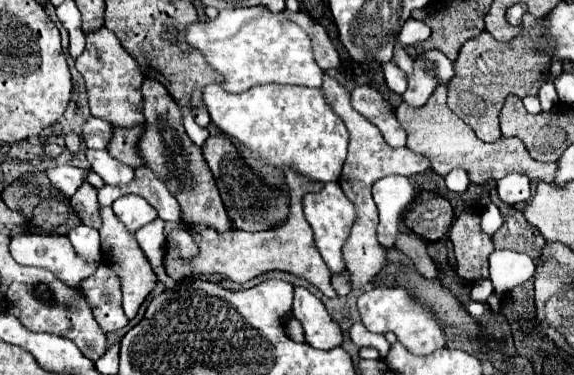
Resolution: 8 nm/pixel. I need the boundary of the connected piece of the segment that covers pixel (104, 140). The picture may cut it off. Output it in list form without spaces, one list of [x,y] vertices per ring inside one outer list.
[[[89,117],[85,123],[83,139],[89,149],[107,149],[109,139],[113,139],[113,125],[103,119]]]

